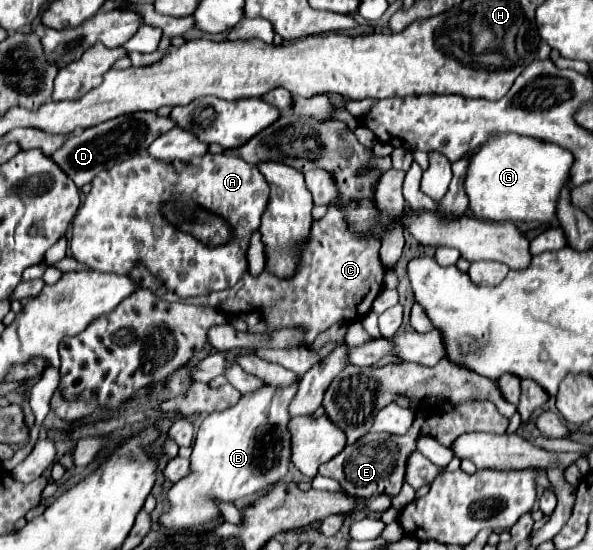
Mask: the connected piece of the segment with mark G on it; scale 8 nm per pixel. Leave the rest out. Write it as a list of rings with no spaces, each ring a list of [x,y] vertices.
[[[500,134],[492,136],[474,156],[468,168],[468,176],[464,182],[466,194],[470,198],[470,210],[474,216],[494,222],[554,222],[556,220],[556,202],[560,198],[562,188],[570,182],[568,170],[572,168],[572,154],[564,152],[558,144],[544,144],[544,140],[536,140],[520,134]]]

